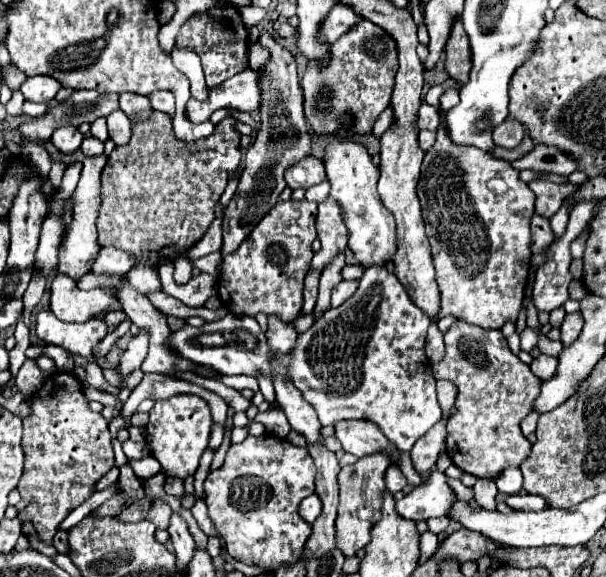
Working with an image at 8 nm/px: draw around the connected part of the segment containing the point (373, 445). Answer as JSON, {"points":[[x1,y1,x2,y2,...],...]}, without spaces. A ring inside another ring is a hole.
{"points":[[337,421,335,435,341,441,343,449,347,453,353,453,355,457,365,457,377,451,387,451,391,457,391,463,397,461,397,449,377,425,371,425,371,421]]}

